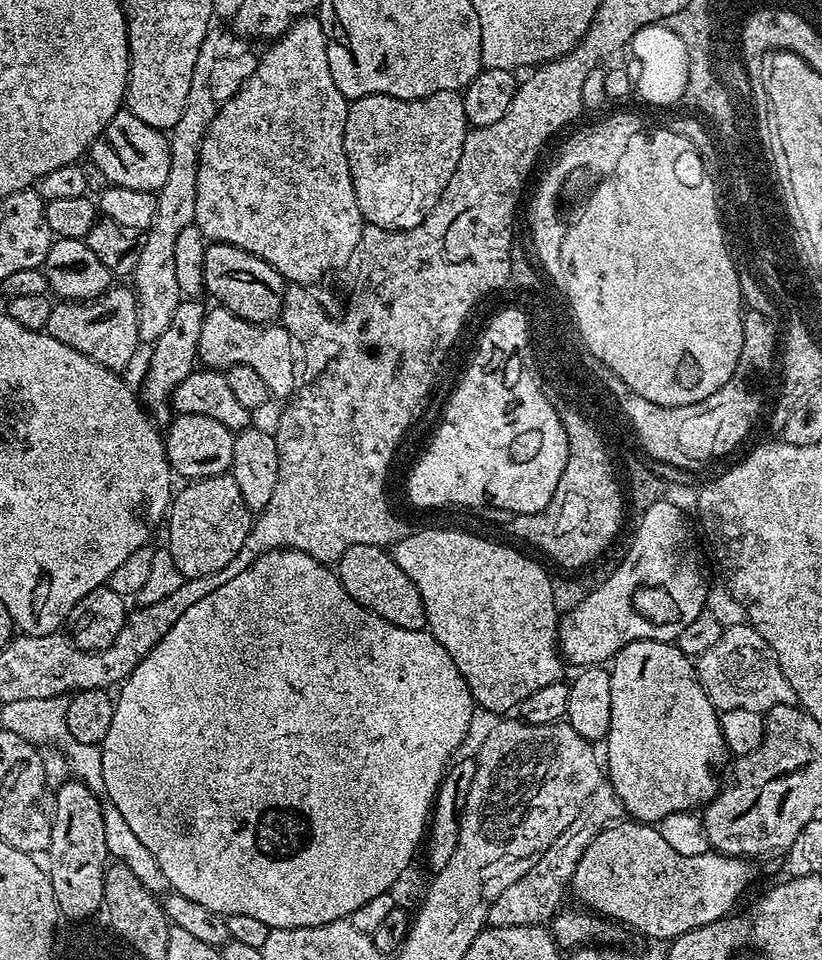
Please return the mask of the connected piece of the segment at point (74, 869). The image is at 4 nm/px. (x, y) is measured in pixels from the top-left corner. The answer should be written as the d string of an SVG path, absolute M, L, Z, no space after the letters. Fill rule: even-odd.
M68 778L64 785L55 789L56 813L54 814L52 844L46 851L46 871L52 877L54 898L60 907L61 917L72 920L84 920L87 916L98 913L104 906L104 873L109 863L106 846L106 826L104 809L97 793L91 792L81 780Z

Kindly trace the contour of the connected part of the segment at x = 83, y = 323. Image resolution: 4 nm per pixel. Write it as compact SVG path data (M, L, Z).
M111 287L93 301L62 300L55 303L44 331L48 336L58 338L63 345L85 354L95 364L120 374L133 360L141 339L138 334L136 295L129 287L116 287Z

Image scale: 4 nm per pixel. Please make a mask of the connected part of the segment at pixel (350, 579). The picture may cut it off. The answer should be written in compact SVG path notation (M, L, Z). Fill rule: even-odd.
M359 544L347 548L340 555L338 575L346 594L350 594L354 602L378 614L386 622L402 626L406 630L421 630L425 627L424 603L418 586L406 578L402 566L394 562L391 551L385 550L381 545Z

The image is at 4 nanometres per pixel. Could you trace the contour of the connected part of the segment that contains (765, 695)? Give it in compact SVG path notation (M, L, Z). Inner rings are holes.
M747 623L726 628L722 638L718 638L706 654L699 656L694 667L700 685L719 713L758 710L766 714L774 706L791 704L796 699L794 690L790 690L790 682L786 682L786 674L782 674L782 666L778 666L774 650L770 650L768 643Z

